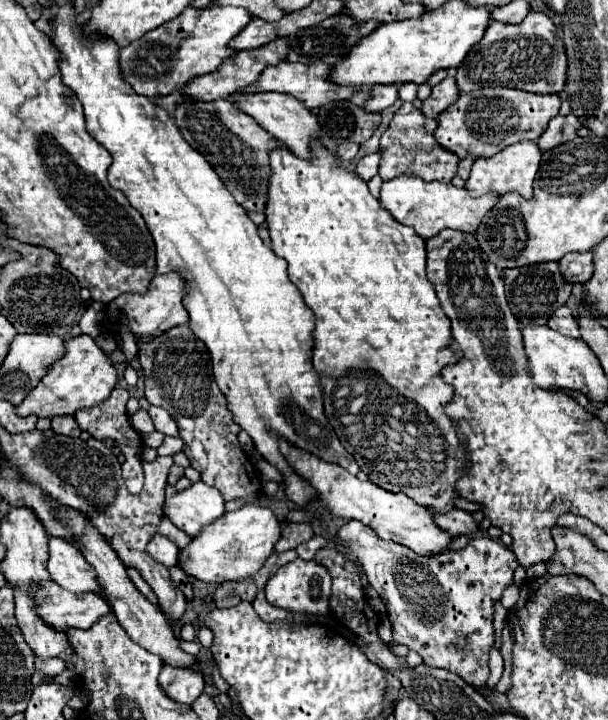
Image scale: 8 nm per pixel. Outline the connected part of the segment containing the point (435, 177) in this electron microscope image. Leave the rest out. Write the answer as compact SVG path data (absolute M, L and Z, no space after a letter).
M405 101L401 109L393 115L387 131L381 137L381 151L383 159L379 165L379 175L389 181L393 177L401 175L413 175L421 177L423 181L441 181L449 183L453 175L457 173L457 163L459 157L453 151L445 151L433 137L437 129L437 119L429 119L417 109L413 103Z

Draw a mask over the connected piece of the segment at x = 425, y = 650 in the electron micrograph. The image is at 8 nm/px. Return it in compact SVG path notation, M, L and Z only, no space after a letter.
M347 521L341 525L337 529L337 537L345 541L345 551L361 565L369 585L383 599L393 627L393 641L417 651L425 665L443 667L463 677L469 685L483 687L485 679L489 677L487 659L493 645L493 601L497 601L503 589L513 583L513 571L519 565L513 551L493 539L473 537L461 551L445 551L435 557L421 557L403 545L377 537L373 529L359 521Z

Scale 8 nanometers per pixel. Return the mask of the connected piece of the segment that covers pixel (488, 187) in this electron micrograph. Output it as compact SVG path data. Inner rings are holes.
M519 141L517 145L509 145L505 151L499 151L493 157L479 157L473 163L471 177L465 183L465 187L471 197L479 197L491 191L499 195L505 195L509 191L519 191L525 199L529 199L533 197L533 181L539 171L539 163L541 163L539 145L533 141Z

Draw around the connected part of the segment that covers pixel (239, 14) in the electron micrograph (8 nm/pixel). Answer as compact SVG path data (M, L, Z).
M193 5L185 7L179 17L173 21L145 33L141 39L121 49L121 69L125 81L141 95L169 95L173 89L187 85L191 79L217 71L233 51L229 41L237 37L251 21L249 11L241 7L205 7L197 9Z

